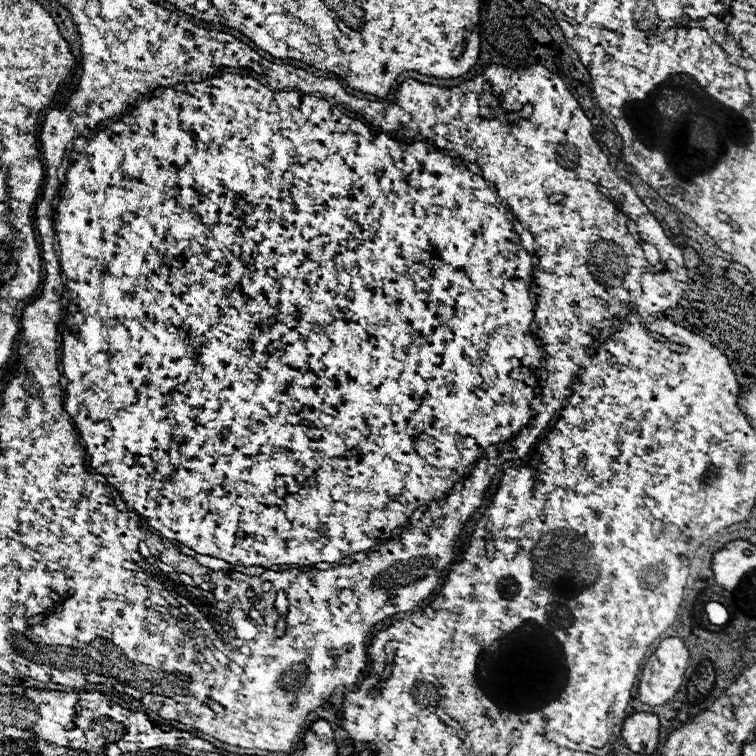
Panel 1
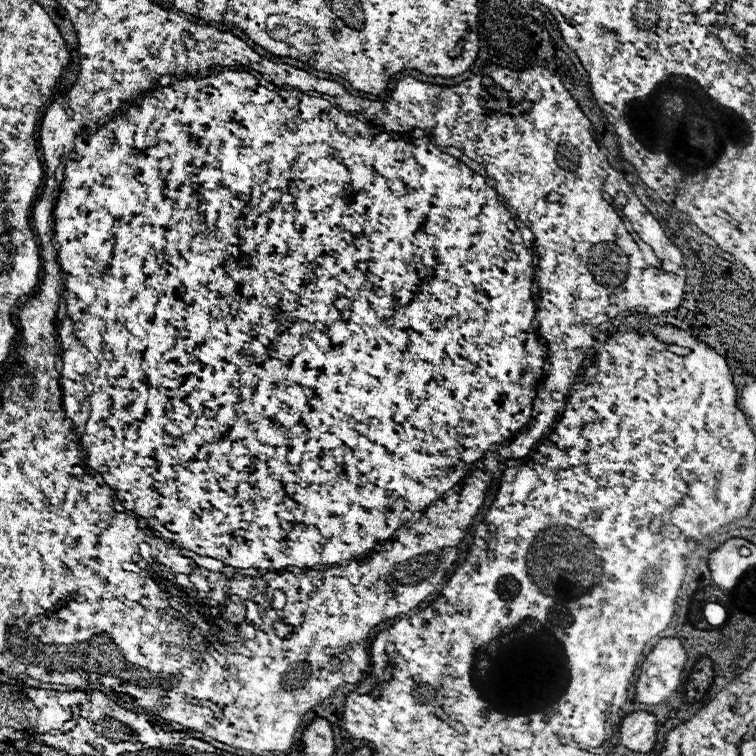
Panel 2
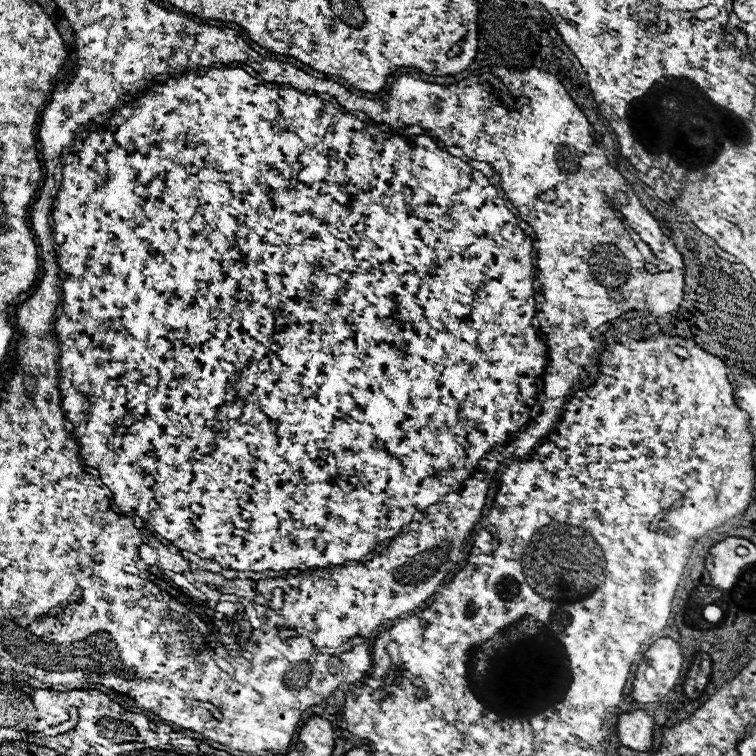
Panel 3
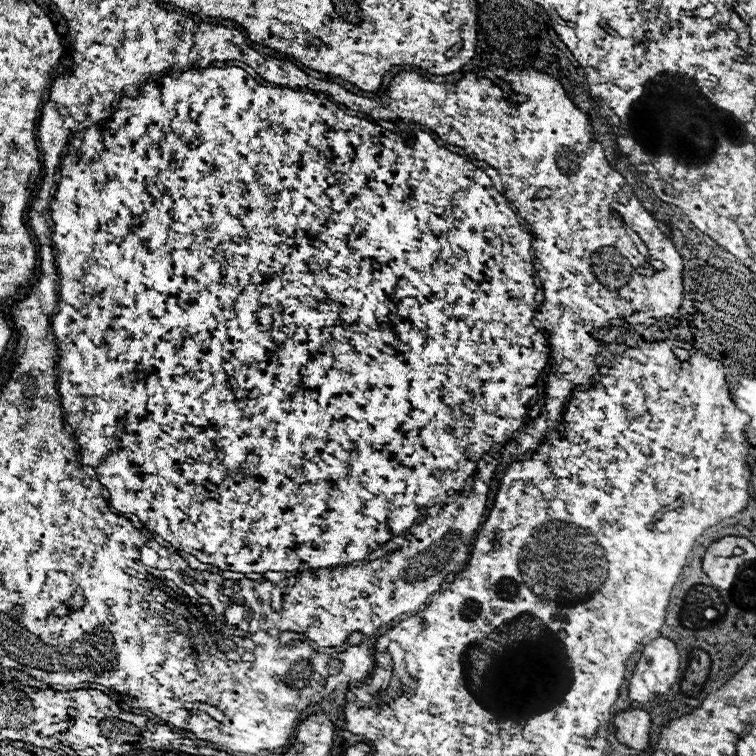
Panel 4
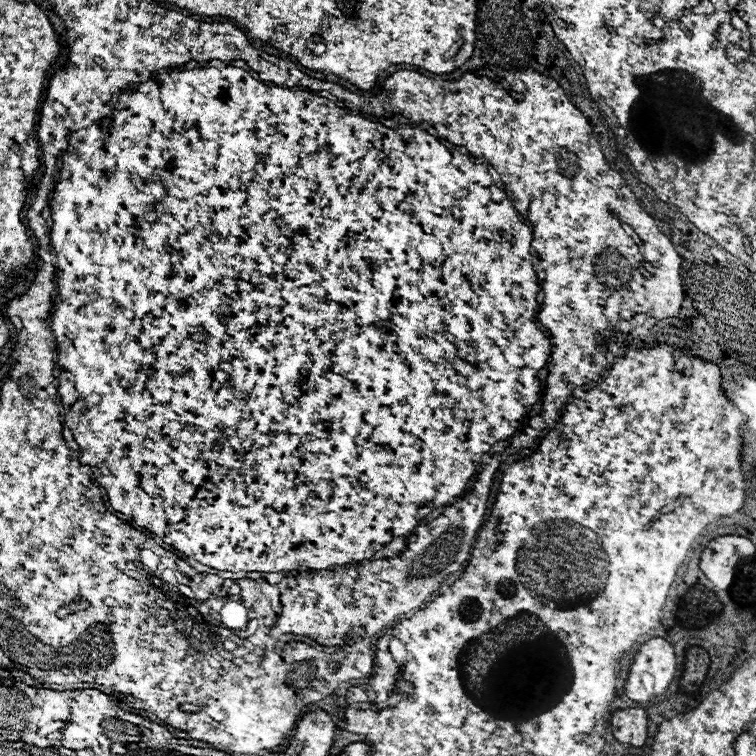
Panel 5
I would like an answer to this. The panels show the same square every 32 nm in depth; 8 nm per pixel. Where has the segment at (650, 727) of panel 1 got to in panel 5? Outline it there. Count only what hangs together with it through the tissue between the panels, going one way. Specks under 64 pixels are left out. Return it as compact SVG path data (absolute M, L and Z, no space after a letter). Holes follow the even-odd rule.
M624 708L614 710L610 718L612 736L630 746L644 746L648 738L648 716L642 708Z

